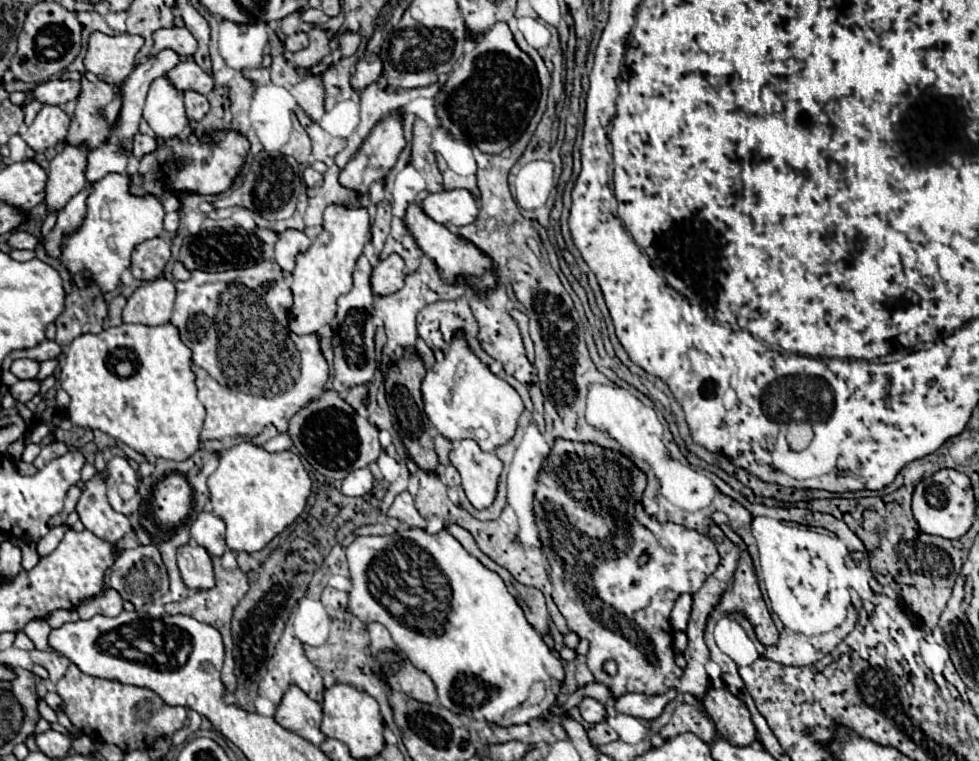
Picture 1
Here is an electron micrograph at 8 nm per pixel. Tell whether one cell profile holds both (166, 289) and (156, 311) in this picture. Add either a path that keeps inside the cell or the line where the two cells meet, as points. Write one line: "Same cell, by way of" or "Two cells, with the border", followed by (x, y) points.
Same cell, by way of (161, 300)

